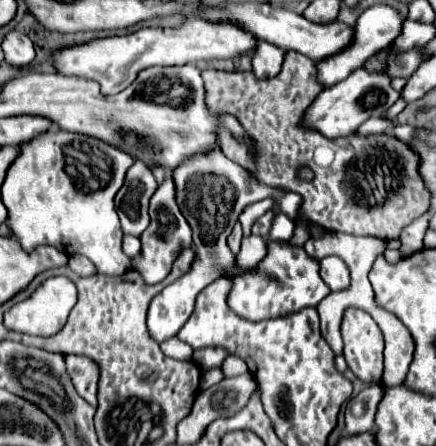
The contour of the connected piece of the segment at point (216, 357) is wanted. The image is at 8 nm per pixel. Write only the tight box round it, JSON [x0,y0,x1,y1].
[192,348,228,372]

